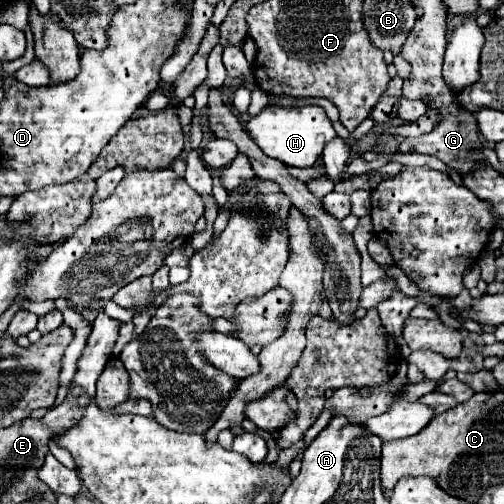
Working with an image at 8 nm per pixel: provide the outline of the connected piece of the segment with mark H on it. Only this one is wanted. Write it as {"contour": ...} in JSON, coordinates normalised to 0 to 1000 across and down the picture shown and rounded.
{"contour":[[[609,208],[597,216],[522,216],[510,232],[490,236],[490,260],[522,304],[562,319],[573,331],[621,331],[641,304],[641,288],[669,272],[641,212]]]}

